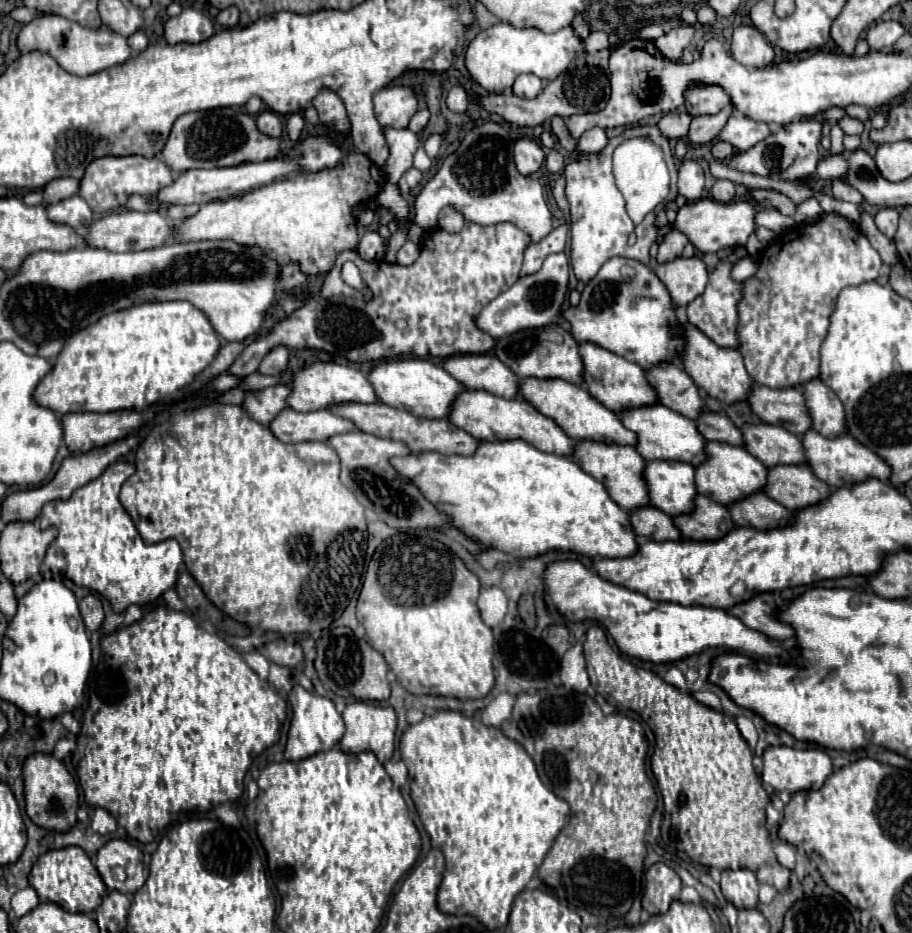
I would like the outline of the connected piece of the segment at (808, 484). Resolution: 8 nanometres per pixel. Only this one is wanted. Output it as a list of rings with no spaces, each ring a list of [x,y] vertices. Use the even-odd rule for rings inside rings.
[[[773,465],[767,467],[763,493],[781,503],[789,511],[817,503],[829,495],[829,487],[821,483],[805,465]]]

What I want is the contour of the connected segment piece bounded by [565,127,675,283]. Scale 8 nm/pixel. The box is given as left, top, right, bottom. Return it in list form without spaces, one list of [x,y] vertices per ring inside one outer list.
[[[633,127],[633,129],[627,129],[623,135],[611,139],[601,153],[583,153],[575,163],[569,163],[565,167],[565,179],[567,179],[565,195],[571,205],[571,221],[573,221],[571,223],[571,265],[577,279],[581,279],[583,283],[593,279],[593,275],[597,275],[601,265],[607,263],[611,257],[629,257],[643,265],[649,265],[649,249],[657,237],[657,231],[651,229],[655,213],[647,215],[643,223],[635,227],[625,211],[623,195],[613,185],[613,163],[611,163],[613,151],[617,145],[621,145],[631,137],[649,137],[655,145],[663,149],[667,165],[675,165],[669,141],[659,135],[657,127]]]

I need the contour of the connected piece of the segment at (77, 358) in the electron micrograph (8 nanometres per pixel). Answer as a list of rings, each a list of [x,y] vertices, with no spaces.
[[[189,301],[141,303],[129,309],[109,313],[97,323],[77,331],[63,345],[59,357],[53,363],[53,369],[35,387],[33,399],[41,407],[47,407],[61,415],[71,411],[145,411],[151,405],[169,403],[175,393],[187,387],[195,379],[195,375],[213,361],[213,355],[219,351],[219,347],[221,343],[209,319]]]

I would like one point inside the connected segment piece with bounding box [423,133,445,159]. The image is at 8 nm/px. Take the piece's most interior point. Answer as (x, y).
(433, 142)

